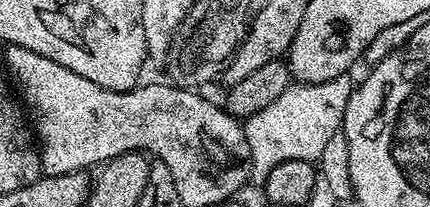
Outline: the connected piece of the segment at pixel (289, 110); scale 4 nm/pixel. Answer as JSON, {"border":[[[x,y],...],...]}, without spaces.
{"border":[[[343,73],[326,83],[289,84],[288,89],[282,91],[282,95],[278,95],[278,99],[274,99],[274,103],[262,107],[262,111],[258,111],[258,115],[249,117],[243,122],[246,143],[250,147],[250,173],[253,178],[268,177],[270,171],[274,171],[274,167],[278,167],[278,163],[286,163],[287,161],[319,162],[322,150],[326,148],[326,143],[330,143],[330,139],[334,139],[334,135],[341,132],[346,103],[354,88],[354,81],[351,81],[350,78],[348,73]]]}

